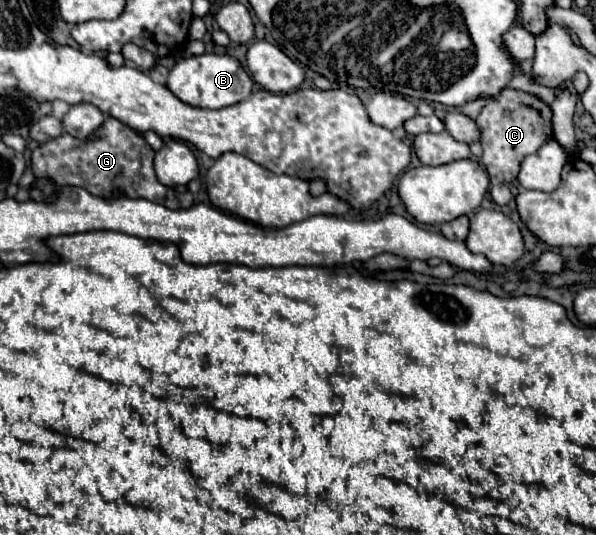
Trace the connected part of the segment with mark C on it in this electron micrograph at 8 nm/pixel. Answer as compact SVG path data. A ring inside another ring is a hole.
M504 89L496 99L488 99L484 109L476 117L476 125L482 131L482 149L484 149L482 165L490 175L492 189L496 191L494 199L498 197L498 193L504 193L504 189L498 191L500 187L506 187L506 183L516 179L522 159L526 155L536 153L552 137L550 117L552 117L550 107L536 95L524 91Z

